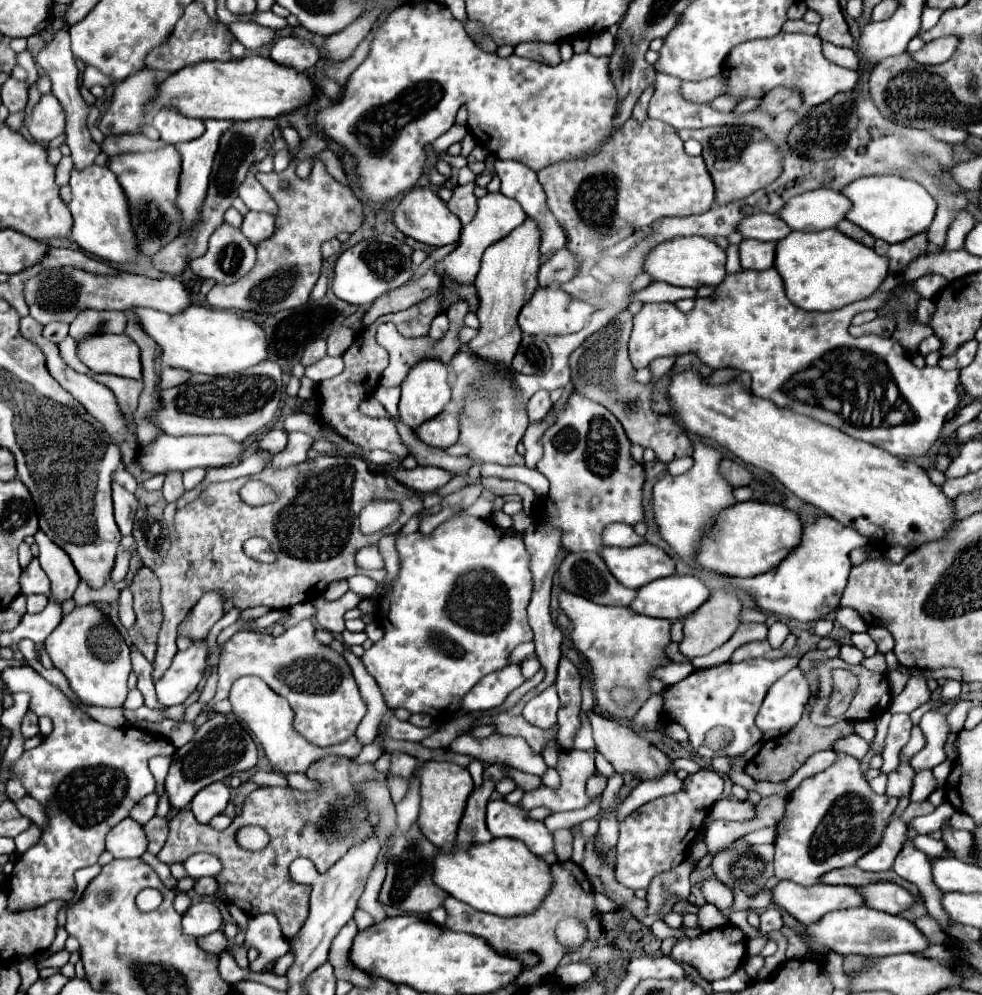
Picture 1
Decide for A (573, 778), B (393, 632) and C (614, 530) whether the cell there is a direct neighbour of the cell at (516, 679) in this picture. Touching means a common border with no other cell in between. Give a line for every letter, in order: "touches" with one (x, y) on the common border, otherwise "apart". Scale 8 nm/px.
A: apart
B: touches (478, 681)
C: apart

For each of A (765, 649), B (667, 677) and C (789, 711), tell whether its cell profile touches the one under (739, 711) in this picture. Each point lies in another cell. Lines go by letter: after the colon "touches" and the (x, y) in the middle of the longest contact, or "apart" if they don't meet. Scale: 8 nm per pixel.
A: touches (760, 657)
B: touches (683, 678)
C: touches (763, 700)

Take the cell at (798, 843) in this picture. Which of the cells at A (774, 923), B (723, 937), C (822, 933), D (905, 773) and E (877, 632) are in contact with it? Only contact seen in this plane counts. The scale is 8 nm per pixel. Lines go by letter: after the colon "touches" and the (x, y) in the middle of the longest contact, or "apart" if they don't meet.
A: apart
B: apart
C: apart
D: touches (891, 795)
E: apart

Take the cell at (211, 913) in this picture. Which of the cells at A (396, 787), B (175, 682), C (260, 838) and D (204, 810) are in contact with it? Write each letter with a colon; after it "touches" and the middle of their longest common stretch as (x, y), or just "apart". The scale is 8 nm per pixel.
A: apart
B: apart
C: apart
D: apart

